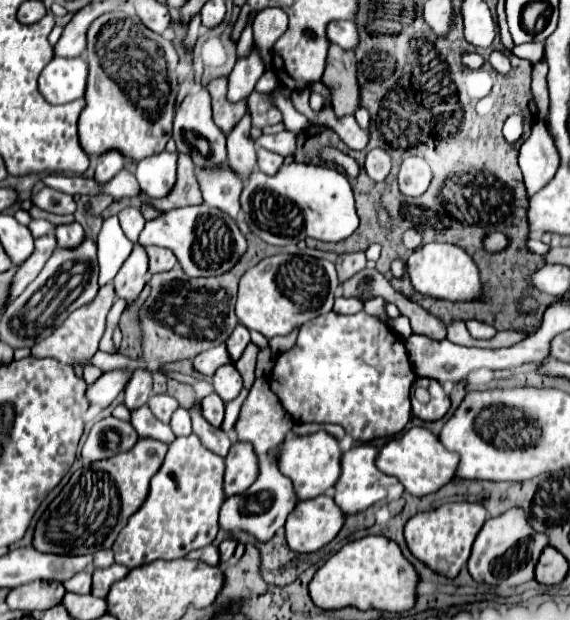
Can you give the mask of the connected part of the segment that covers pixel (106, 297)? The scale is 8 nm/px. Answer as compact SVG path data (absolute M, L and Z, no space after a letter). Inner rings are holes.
M112 283L100 287L98 295L88 305L70 313L70 317L64 321L64 325L60 325L60 329L56 329L50 337L40 341L32 349L32 355L34 357L52 357L52 359L58 359L60 363L66 363L66 365L80 363L83 365L83 379L88 385L92 385L102 375L102 371L90 364L90 357L98 351L98 343L100 343L104 329L106 329L106 315L110 311L114 299L116 299L116 293L112 289Z

